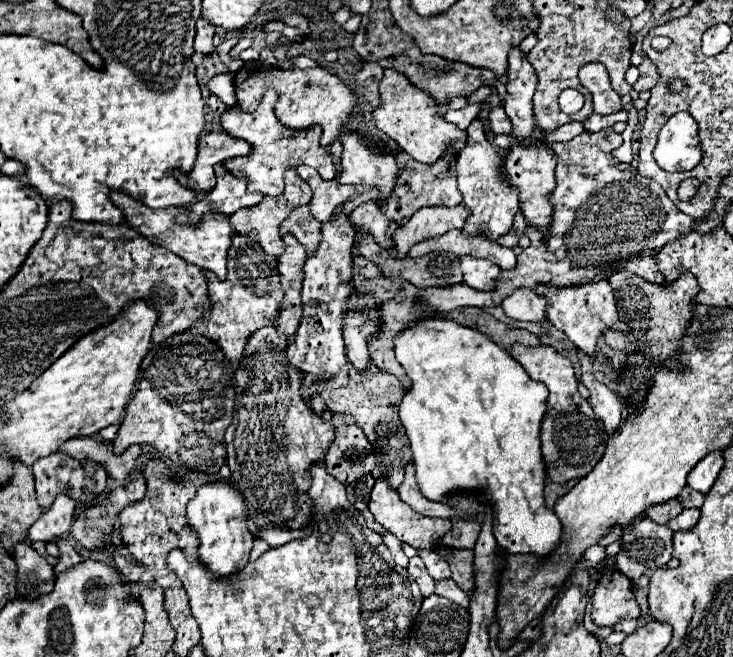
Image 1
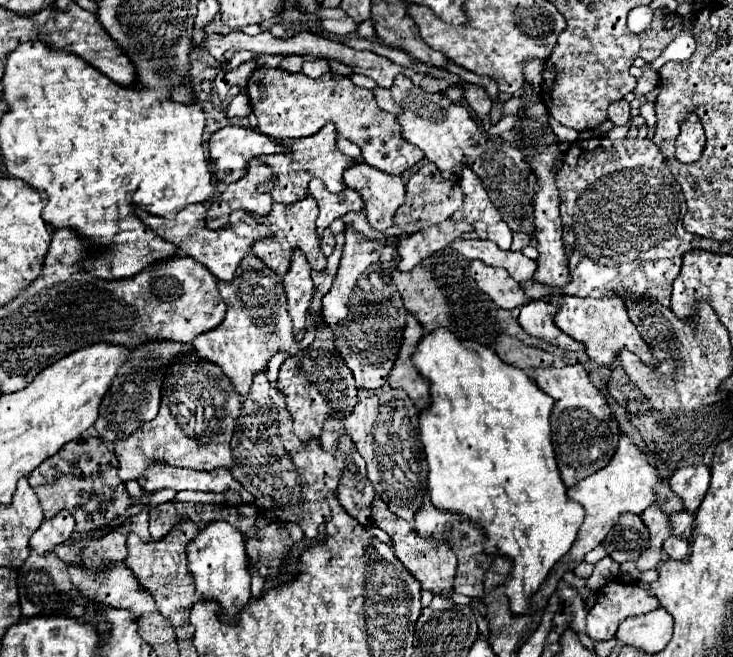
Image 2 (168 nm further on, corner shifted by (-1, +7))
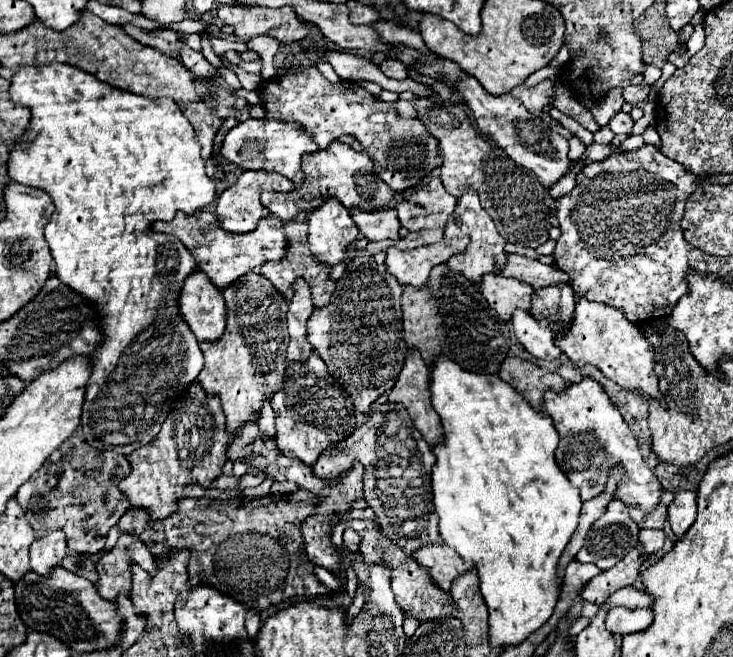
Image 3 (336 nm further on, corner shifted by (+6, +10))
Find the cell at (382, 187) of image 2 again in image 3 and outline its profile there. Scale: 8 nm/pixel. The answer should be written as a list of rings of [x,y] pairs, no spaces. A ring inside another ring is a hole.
[[[351,208],[351,216],[355,226],[373,242],[377,240],[397,240],[399,238],[399,220],[395,210],[391,208],[381,208],[381,210],[361,210],[361,208]]]

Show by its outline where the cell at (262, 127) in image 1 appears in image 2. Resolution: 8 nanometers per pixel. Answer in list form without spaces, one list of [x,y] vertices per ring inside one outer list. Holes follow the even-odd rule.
[[[326,125],[324,129],[320,129],[316,135],[312,137],[302,137],[302,139],[292,139],[292,141],[278,141],[278,143],[284,143],[288,145],[292,151],[290,153],[280,153],[280,155],[266,155],[266,157],[260,157],[266,165],[270,165],[276,173],[276,181],[272,183],[272,199],[276,203],[282,203],[282,205],[292,205],[300,199],[304,199],[308,195],[308,183],[312,177],[318,177],[326,183],[328,191],[332,193],[340,193],[346,185],[344,185],[344,171],[348,167],[352,167],[354,163],[360,163],[358,159],[352,159],[352,157],[346,157],[344,153],[338,151],[336,147],[336,129],[334,125]]]

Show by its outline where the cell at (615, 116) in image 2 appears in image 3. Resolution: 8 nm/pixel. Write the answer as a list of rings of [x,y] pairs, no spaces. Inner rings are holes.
[[[619,110],[619,112],[611,118],[609,128],[611,128],[615,134],[631,134],[631,128],[633,128],[633,118],[631,118],[627,112]]]

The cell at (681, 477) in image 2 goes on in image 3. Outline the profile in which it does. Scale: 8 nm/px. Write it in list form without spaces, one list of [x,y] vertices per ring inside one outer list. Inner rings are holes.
[[[675,490],[675,498],[669,504],[667,520],[677,538],[681,538],[687,532],[687,528],[695,522],[695,510],[697,510],[695,498],[697,494],[693,490]]]

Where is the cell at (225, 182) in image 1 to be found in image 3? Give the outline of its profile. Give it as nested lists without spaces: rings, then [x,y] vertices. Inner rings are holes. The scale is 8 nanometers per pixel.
[[[245,170],[245,172],[241,172],[237,182],[231,188],[223,190],[223,194],[217,200],[217,210],[215,210],[217,212],[217,224],[229,232],[253,230],[257,226],[257,222],[269,214],[269,210],[265,210],[265,206],[261,206],[261,202],[259,202],[259,196],[263,190],[289,192],[289,190],[293,190],[293,182],[281,174],[267,172],[267,170]]]

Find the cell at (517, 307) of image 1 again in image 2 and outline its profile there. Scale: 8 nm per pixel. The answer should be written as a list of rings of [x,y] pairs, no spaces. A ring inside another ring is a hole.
[[[534,299],[528,305],[518,305],[512,309],[512,317],[520,323],[520,327],[536,339],[542,339],[550,345],[562,347],[566,351],[584,351],[584,345],[576,343],[572,337],[562,333],[554,325],[554,315],[556,315],[556,305],[546,303],[542,299]]]

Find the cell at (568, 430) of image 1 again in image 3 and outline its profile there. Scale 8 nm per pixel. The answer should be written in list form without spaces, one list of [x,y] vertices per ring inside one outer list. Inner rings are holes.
[[[583,378],[577,384],[567,384],[561,392],[545,390],[543,410],[549,412],[559,432],[559,446],[555,450],[557,466],[563,470],[569,482],[581,490],[583,500],[597,496],[605,486],[607,470],[621,462],[627,470],[627,476],[617,488],[617,498],[621,498],[625,504],[637,504],[647,512],[659,504],[661,484],[645,464],[633,432],[597,380]]]

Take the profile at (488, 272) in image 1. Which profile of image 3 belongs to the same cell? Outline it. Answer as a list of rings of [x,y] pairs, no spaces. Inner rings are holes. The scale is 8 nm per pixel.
[[[485,274],[479,282],[479,290],[489,302],[489,306],[503,318],[511,320],[515,308],[529,310],[533,288],[529,284],[517,282],[517,278],[505,278],[501,274]]]

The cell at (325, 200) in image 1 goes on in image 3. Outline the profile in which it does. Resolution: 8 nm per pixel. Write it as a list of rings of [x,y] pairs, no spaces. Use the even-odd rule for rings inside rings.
[[[325,198],[321,206],[309,212],[309,248],[329,262],[333,268],[333,278],[339,278],[347,266],[349,242],[361,238],[349,210],[337,198]]]

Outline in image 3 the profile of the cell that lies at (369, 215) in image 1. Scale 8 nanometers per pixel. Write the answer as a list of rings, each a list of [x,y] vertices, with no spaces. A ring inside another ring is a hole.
[[[355,256],[337,280],[329,304],[315,308],[309,316],[309,342],[327,364],[329,374],[351,394],[357,412],[369,412],[371,402],[387,392],[401,372],[407,344],[401,334],[399,296],[401,284],[389,272],[381,272],[371,256]]]

